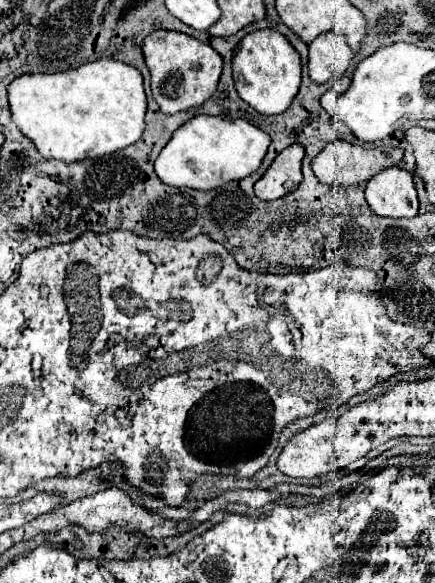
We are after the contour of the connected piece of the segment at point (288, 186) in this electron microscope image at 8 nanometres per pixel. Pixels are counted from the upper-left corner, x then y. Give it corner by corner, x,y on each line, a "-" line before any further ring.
292,144
280,152
270,164
268,172
254,184
254,192
260,200
278,200
298,188
302,182
300,164
304,158
304,146

